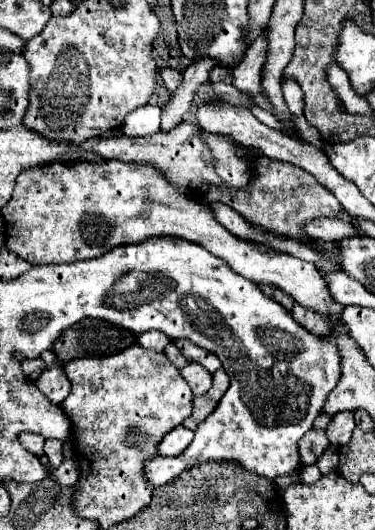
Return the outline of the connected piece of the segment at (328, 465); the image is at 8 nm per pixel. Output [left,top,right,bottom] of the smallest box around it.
[316,447,338,475]

